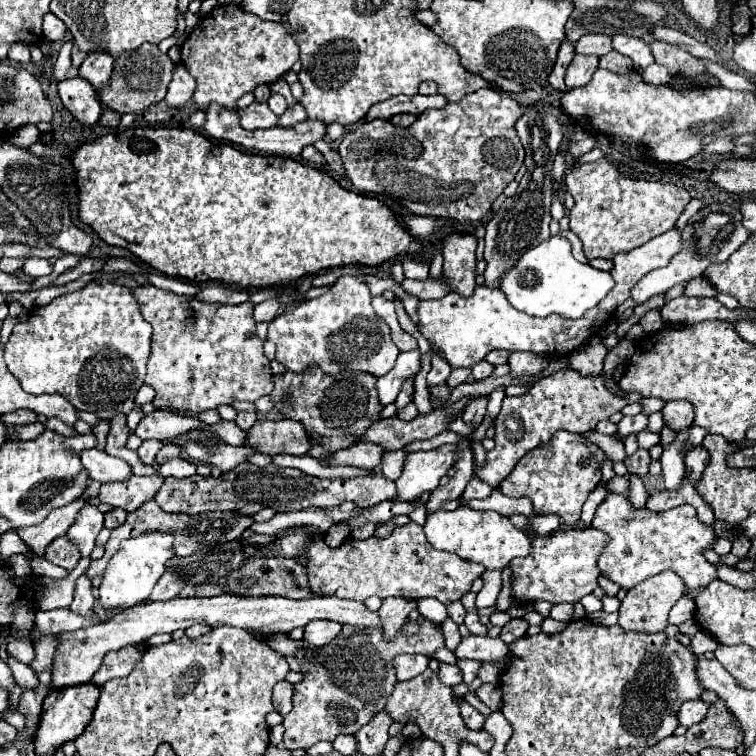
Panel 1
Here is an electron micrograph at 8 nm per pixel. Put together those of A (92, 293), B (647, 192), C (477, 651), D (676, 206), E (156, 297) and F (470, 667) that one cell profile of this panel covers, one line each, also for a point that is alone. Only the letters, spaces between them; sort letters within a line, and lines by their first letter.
A
B D
C
E
F

